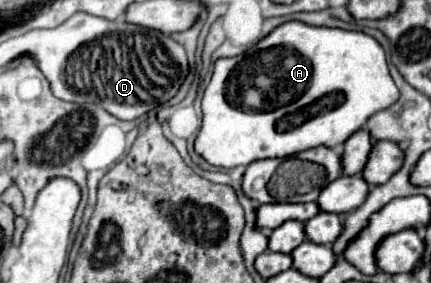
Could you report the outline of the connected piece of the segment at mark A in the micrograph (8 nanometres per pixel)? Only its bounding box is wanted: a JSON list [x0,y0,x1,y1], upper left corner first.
[195,22,399,168]

